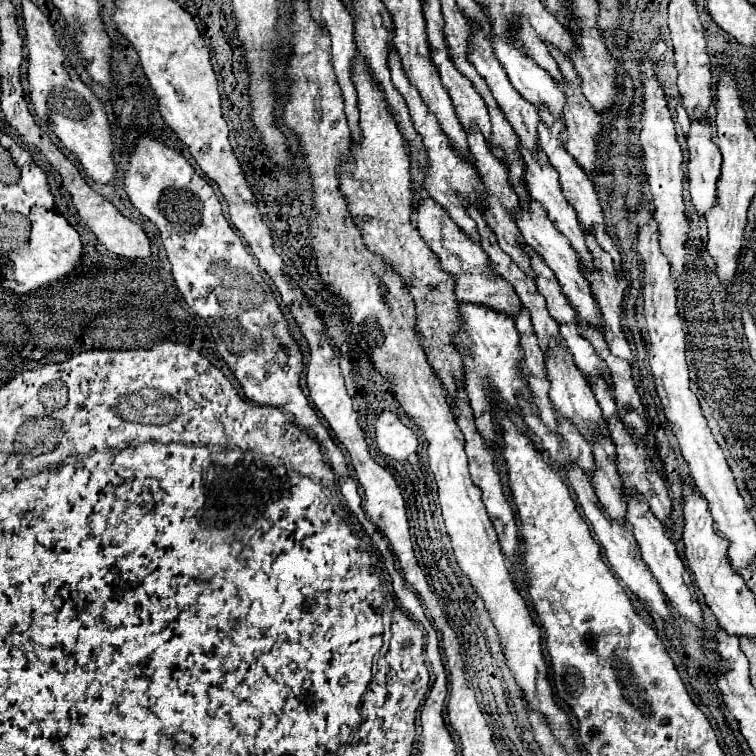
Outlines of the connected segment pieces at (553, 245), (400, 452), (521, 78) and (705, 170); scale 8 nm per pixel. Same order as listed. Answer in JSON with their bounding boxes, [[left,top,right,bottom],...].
[[517,200,601,330],[375,412,417,460],[491,34,565,116],[689,124,721,214]]

